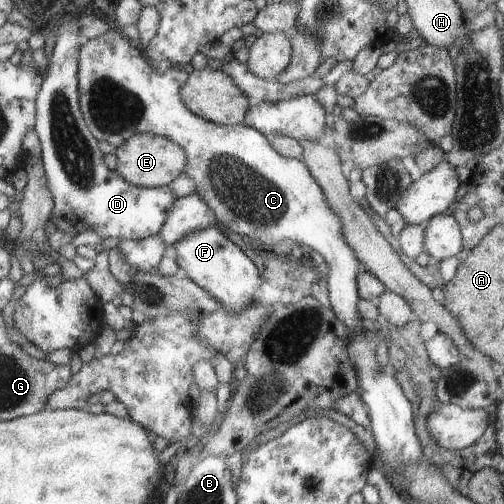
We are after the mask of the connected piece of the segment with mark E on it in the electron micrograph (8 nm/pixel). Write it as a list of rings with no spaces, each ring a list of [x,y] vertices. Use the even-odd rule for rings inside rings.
[[[138,133],[116,147],[116,170],[125,180],[140,187],[164,187],[179,178],[188,166],[188,153],[185,148],[170,138],[152,133]]]

